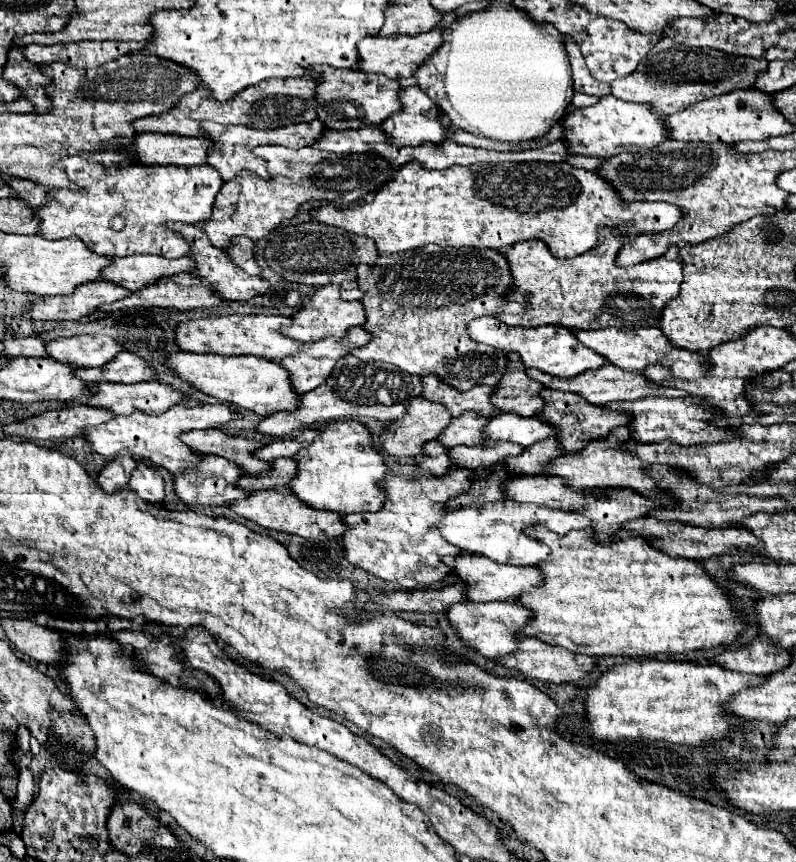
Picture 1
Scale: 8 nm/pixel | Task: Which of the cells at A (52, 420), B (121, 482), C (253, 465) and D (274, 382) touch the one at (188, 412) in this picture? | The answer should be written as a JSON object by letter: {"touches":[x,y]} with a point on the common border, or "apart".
{"A":{"touches":[96,424]},"B":{"touches":[122,454]},"C":{"touches":[193,430]},"D":{"touches":[230,406]}}

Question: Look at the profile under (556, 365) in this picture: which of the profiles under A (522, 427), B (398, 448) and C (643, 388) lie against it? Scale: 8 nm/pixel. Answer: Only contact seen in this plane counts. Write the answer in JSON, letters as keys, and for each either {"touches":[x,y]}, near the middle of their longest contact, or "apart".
{"A":"apart","B":"apart","C":{"touches":[565,377]}}

